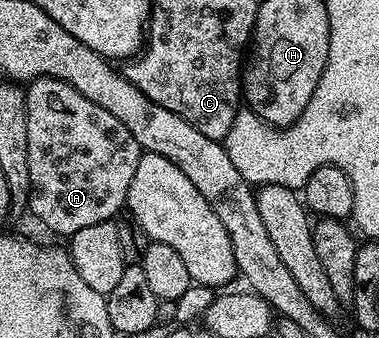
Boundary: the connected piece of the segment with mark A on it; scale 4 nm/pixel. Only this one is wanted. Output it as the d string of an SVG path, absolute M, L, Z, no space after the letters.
M42 76L39 80L29 81L25 91L28 116L28 167L31 174L29 211L34 212L45 225L50 226L54 234L59 237L62 235L63 238L73 236L76 230L84 230L84 226L96 226L96 222L114 220L126 208L128 186L132 186L132 174L136 174L136 166L142 157L143 150L136 142L136 138L132 138L132 134L128 134L124 122L116 122L116 118L112 118L112 114L108 114L108 110L100 110L100 106L96 106L96 102L84 98L84 94L80 94L80 90L68 86L68 82L60 82L56 78Z

